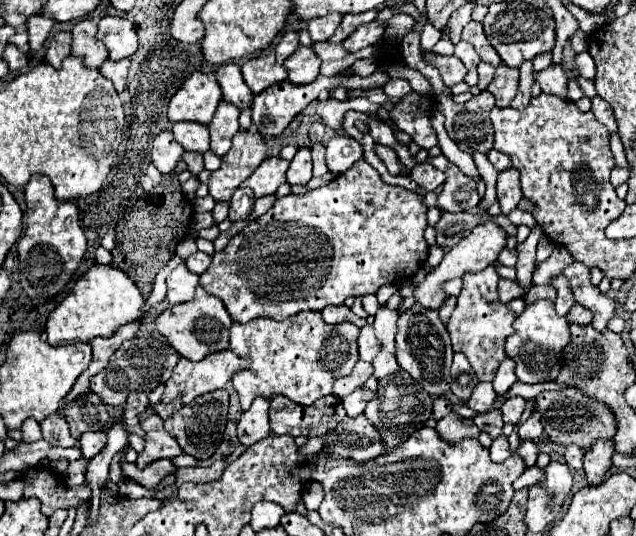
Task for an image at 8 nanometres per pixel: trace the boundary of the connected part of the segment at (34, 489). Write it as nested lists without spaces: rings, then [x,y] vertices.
[[[45,465],[23,471],[21,481],[25,483],[23,499],[39,499],[45,517],[51,515],[55,509],[77,509],[81,503],[89,505],[91,501],[91,489],[87,481],[77,487],[67,487],[65,483],[61,483],[61,475]]]

